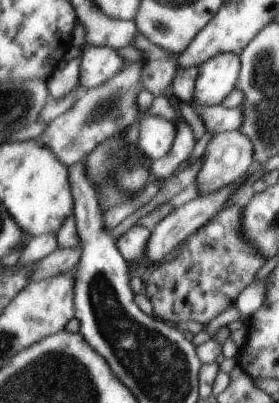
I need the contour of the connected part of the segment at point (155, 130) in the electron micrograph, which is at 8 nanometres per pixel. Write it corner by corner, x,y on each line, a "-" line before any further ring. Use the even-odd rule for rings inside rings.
149,115
140,124
136,144
139,149
153,162
167,157
177,139
177,125
175,122

